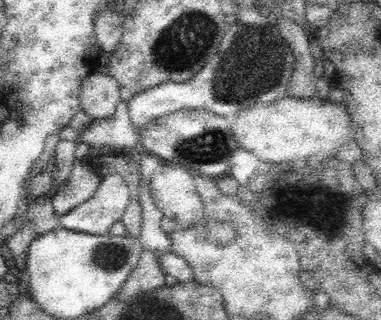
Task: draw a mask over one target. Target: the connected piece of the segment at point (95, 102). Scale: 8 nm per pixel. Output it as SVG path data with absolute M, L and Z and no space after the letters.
M92 72L80 88L80 106L94 120L113 116L121 100L119 83L110 75Z

